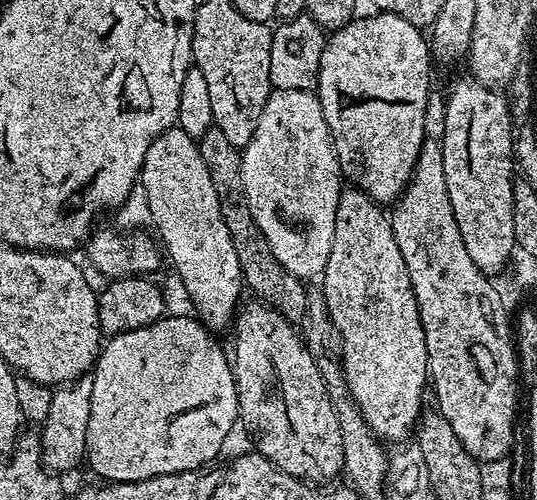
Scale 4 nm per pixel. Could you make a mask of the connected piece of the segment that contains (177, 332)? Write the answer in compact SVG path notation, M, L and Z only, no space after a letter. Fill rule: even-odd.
M166 314L143 328L111 335L103 343L92 369L85 455L91 470L103 481L127 484L207 467L221 450L226 435L239 423L231 361L210 337L211 329L190 316Z

